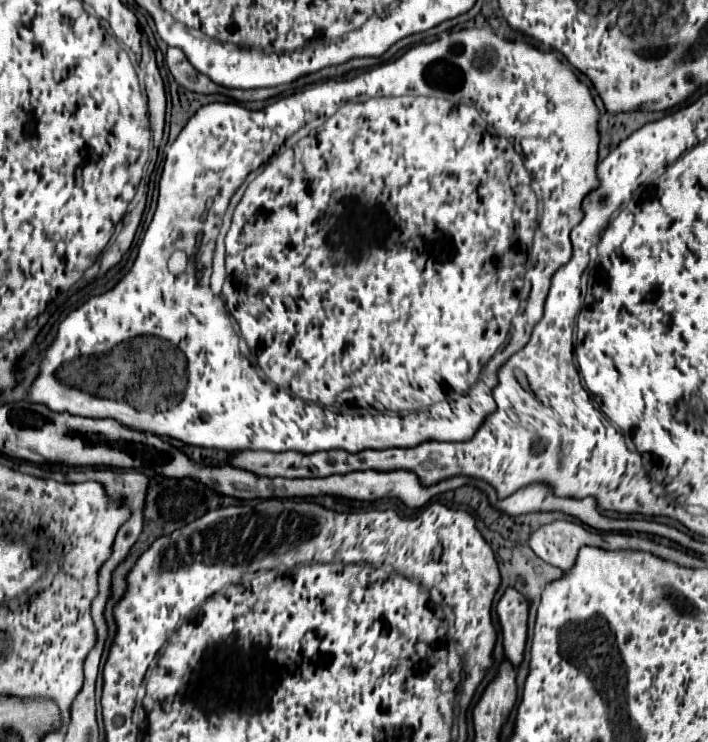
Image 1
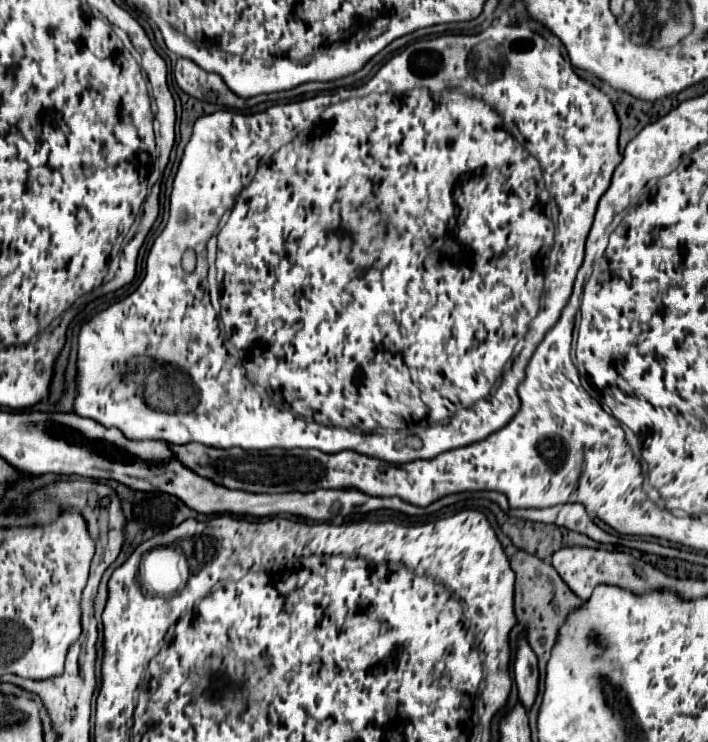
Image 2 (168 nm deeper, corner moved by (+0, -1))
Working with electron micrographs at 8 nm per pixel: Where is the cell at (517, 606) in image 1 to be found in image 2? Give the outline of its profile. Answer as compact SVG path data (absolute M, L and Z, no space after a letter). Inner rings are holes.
M524 637L518 641L518 651L516 651L516 661L514 661L514 681L518 687L518 697L522 705L530 711L536 695L538 695L538 661Z

